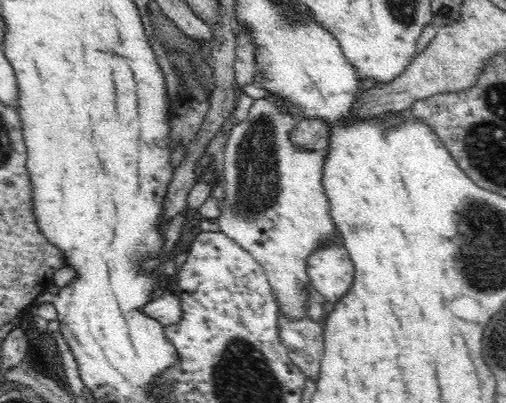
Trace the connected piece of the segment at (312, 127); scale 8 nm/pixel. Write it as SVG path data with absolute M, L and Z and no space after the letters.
M298 119L292 141L300 149L318 149L322 155L328 146L330 125L324 119Z

